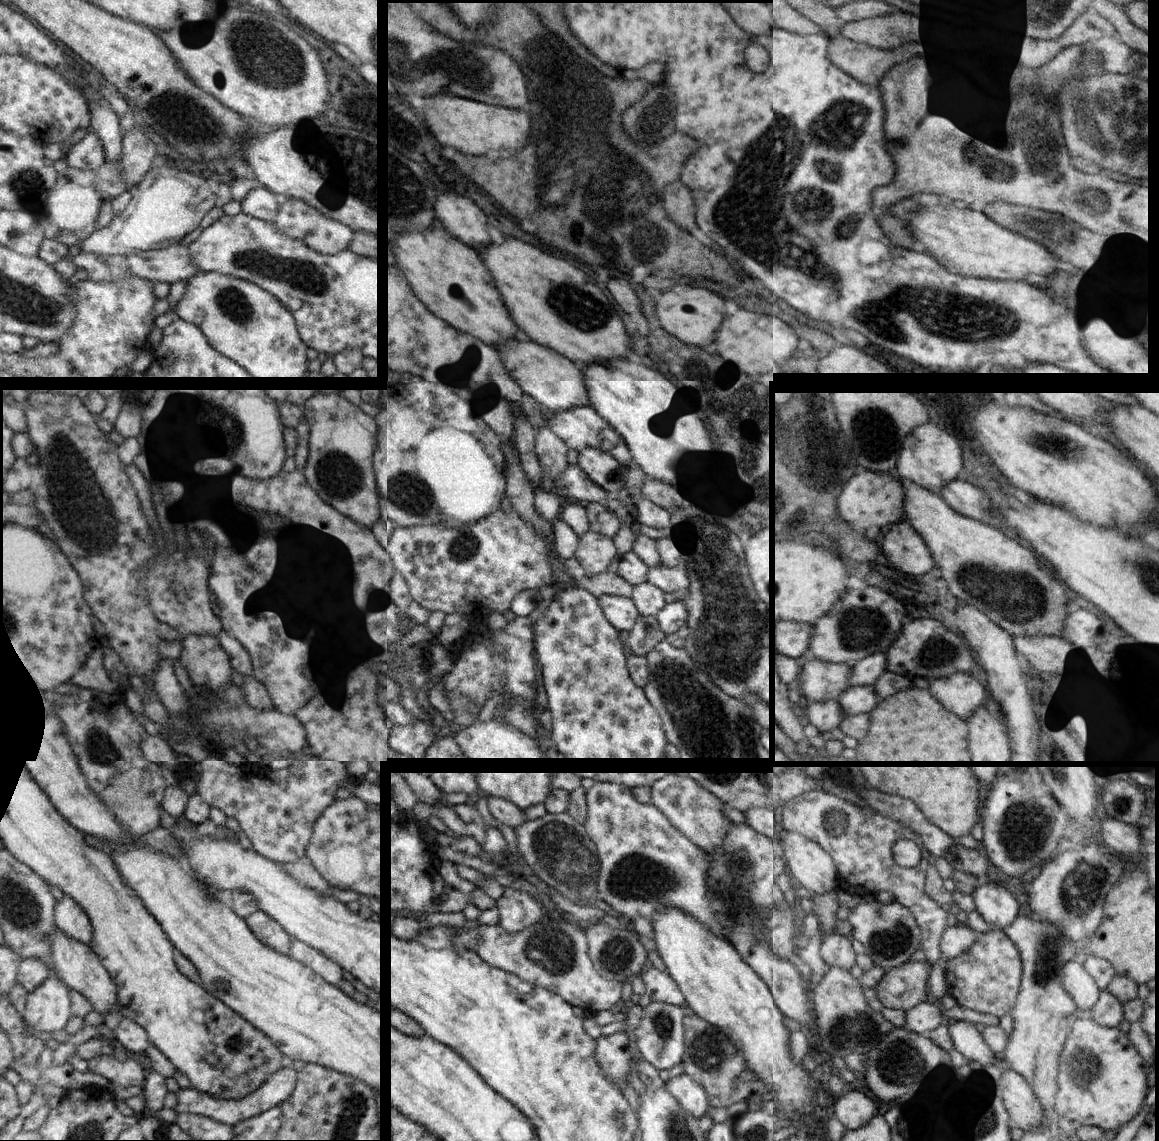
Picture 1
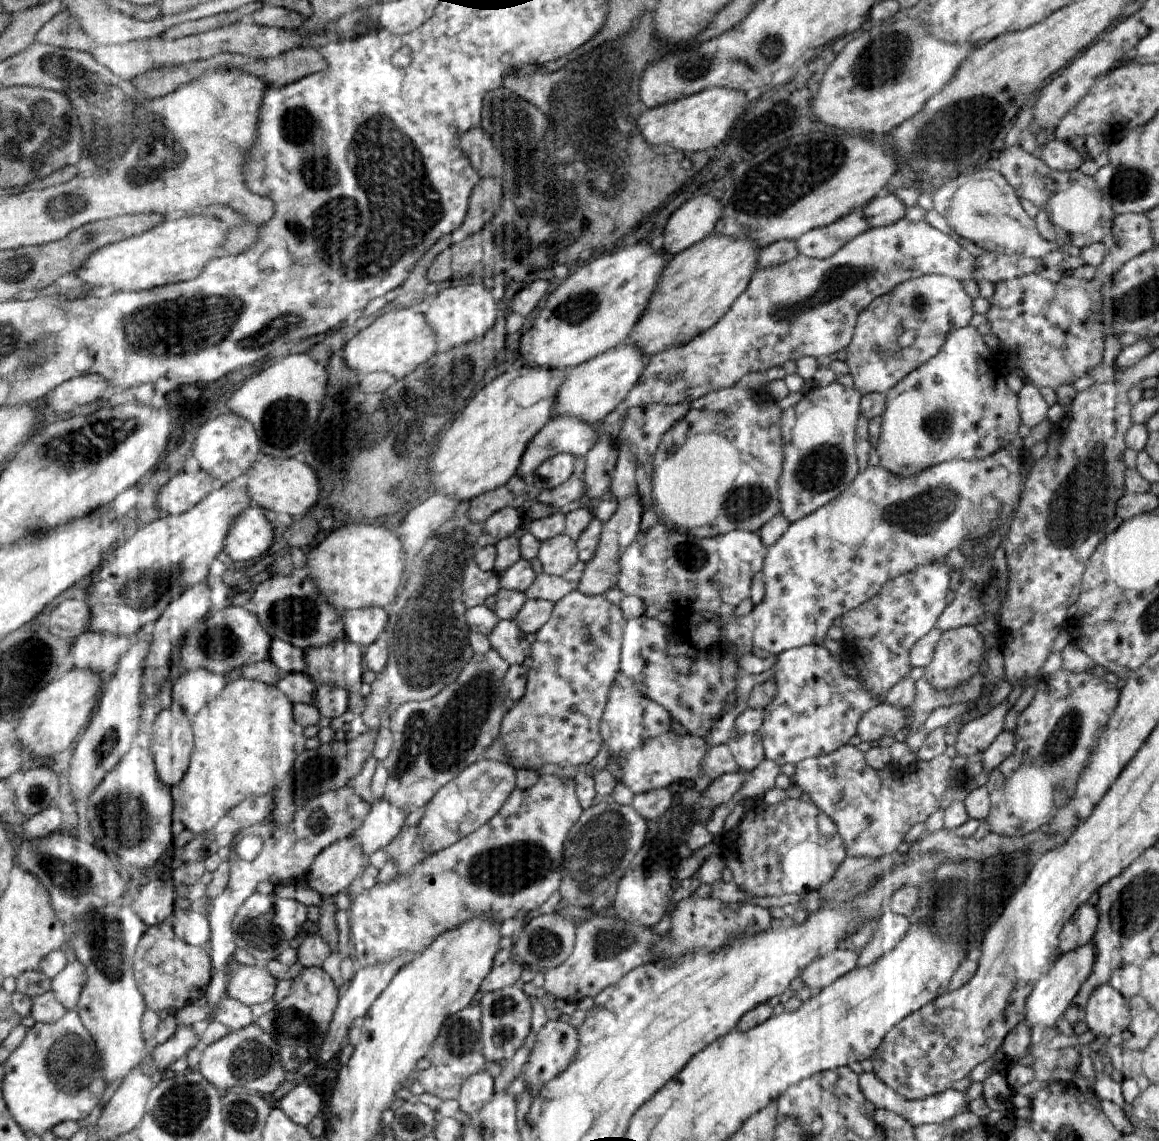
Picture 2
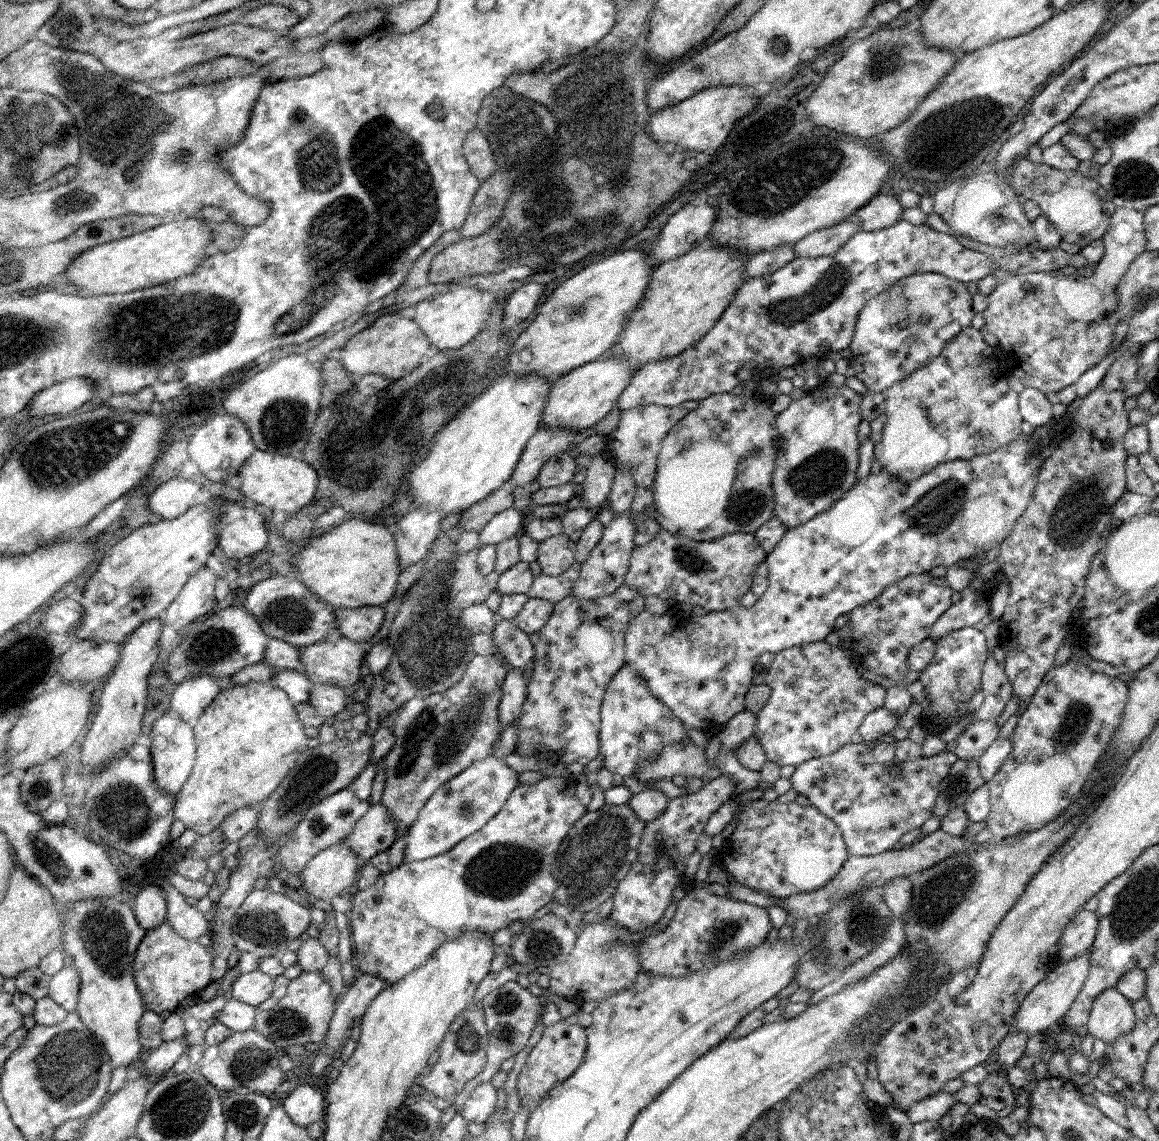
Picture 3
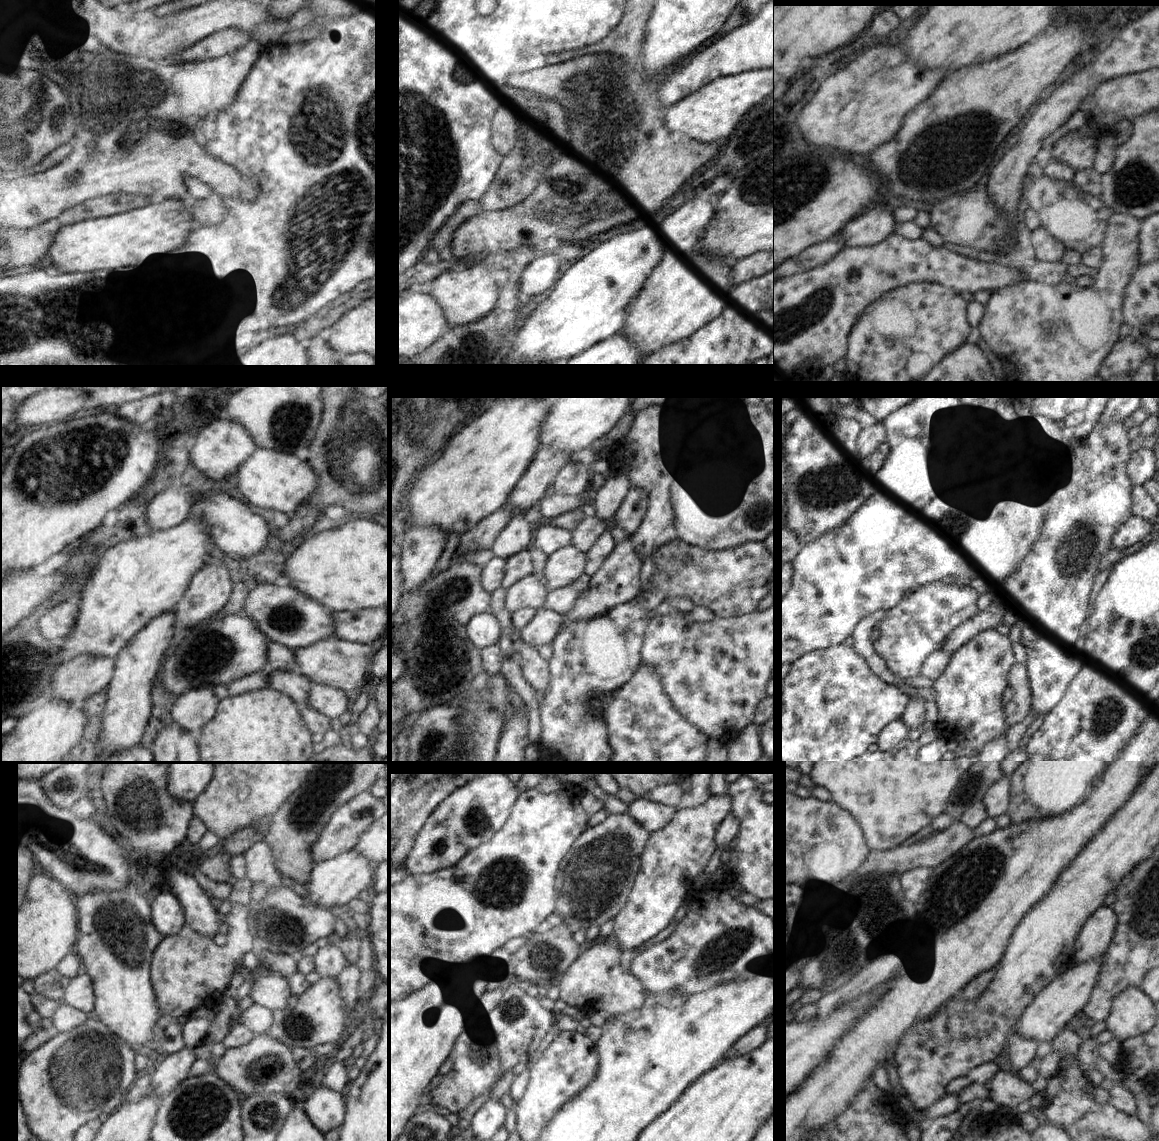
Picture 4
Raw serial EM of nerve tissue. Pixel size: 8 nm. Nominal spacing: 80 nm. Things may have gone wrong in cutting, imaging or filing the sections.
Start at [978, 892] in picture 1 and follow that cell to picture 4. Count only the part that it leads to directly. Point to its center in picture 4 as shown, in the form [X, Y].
[169, 916]

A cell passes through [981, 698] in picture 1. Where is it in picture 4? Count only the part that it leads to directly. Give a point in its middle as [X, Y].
[196, 708]

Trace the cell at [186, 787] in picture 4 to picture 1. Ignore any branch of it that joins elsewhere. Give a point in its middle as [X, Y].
[989, 744]

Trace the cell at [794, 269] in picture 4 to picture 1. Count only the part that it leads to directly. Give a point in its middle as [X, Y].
[296, 220]

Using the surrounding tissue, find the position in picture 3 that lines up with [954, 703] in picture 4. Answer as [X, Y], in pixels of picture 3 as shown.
[935, 697]

